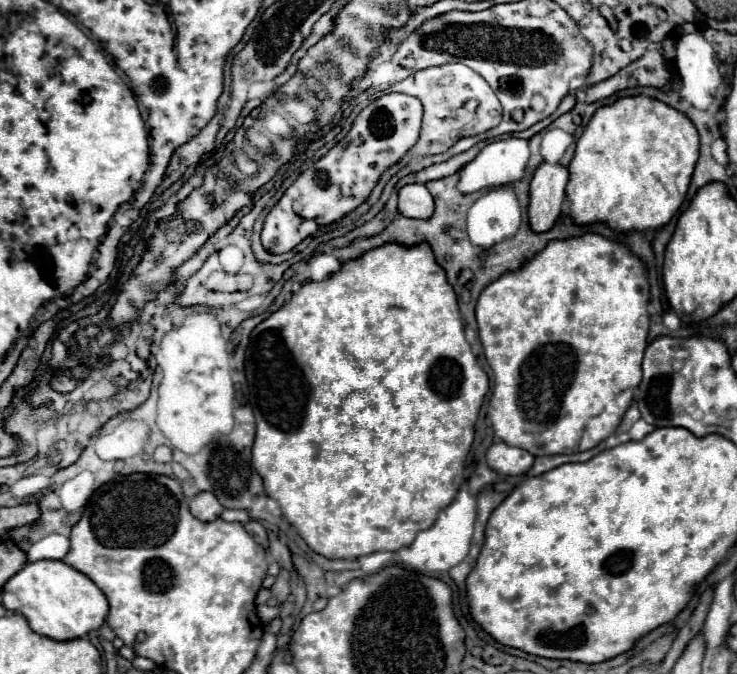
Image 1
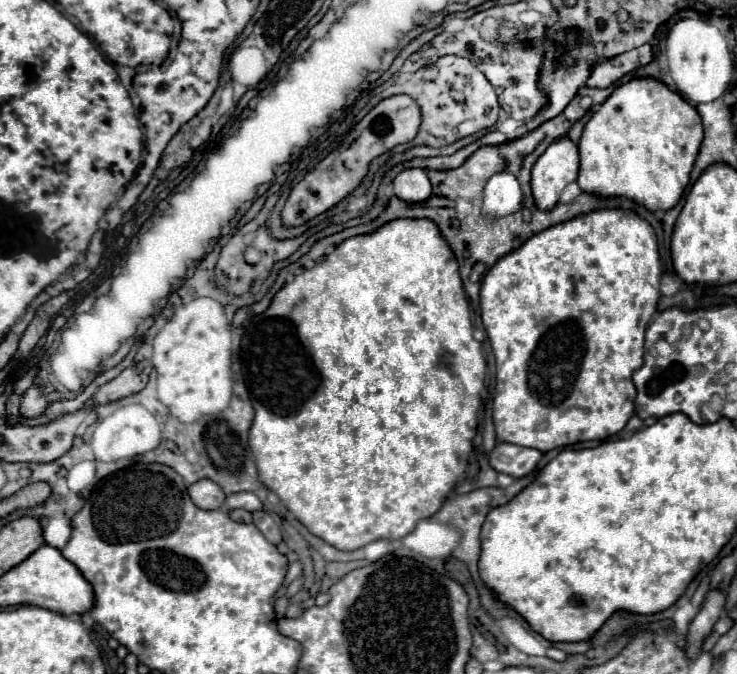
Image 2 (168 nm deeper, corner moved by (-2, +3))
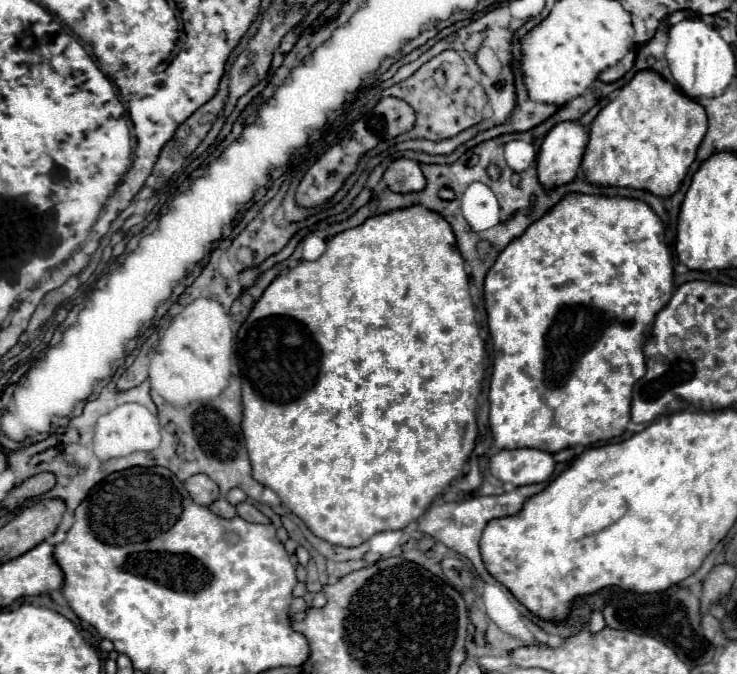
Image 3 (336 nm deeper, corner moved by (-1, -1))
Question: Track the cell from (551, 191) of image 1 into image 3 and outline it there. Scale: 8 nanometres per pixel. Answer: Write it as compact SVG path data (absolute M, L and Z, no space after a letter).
M562 122L554 126L538 154L538 180L544 188L570 184L580 170L582 154L588 144L588 132L580 122Z

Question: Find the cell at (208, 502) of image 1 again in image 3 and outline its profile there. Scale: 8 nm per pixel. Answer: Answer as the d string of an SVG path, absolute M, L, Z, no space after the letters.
M196 474L196 476L188 478L184 484L186 484L186 490L192 496L192 500L200 506L210 506L214 500L220 498L218 484L204 474Z

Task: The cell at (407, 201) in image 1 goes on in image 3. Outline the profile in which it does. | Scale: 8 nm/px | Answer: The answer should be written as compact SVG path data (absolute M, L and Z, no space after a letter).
M400 158L384 172L384 180L392 192L420 192L424 188L424 174L414 160Z

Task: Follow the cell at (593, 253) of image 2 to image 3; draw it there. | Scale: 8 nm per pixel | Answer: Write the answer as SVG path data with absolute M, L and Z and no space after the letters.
M568 194L560 200L560 204L556 204L556 208L552 208L548 214L544 214L540 220L536 220L520 238L516 238L512 244L506 246L506 250L496 258L494 266L488 270L486 274L486 280L484 280L484 300L486 300L486 314L488 314L488 328L490 328L490 336L494 340L494 372L492 372L492 382L490 382L490 428L492 428L492 436L494 436L494 444L498 448L536 448L536 450L544 450L544 452L560 452L564 448L570 448L570 446L592 446L596 442L606 442L610 438L616 438L620 436L628 422L630 422L630 406L632 406L632 388L634 388L634 382L640 380L644 374L646 374L646 358L642 354L642 344L646 340L646 336L650 334L650 328L652 328L652 322L656 318L656 314L668 304L668 300L672 298L672 292L674 292L674 284L672 284L672 256L670 256L670 250L664 242L664 226L660 222L660 218L652 212L652 208L640 200L632 200L632 198L606 198L606 196L586 196L586 194Z

